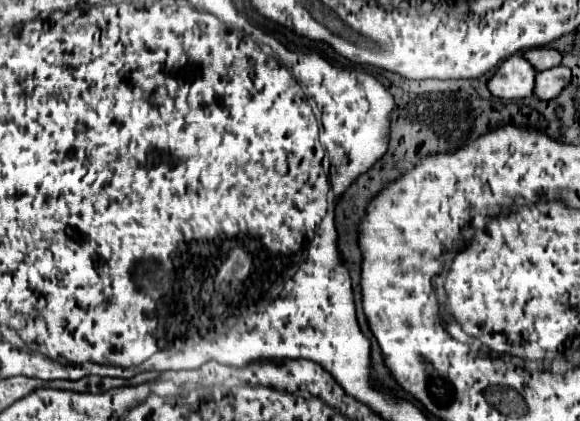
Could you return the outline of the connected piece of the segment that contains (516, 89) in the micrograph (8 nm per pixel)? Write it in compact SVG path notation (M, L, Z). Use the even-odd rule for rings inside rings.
M509 57L495 71L495 75L487 81L487 89L493 97L499 99L521 99L533 95L535 85L535 69L521 57Z

